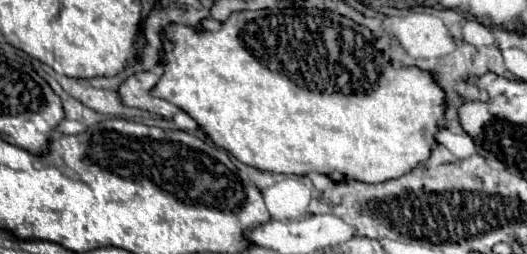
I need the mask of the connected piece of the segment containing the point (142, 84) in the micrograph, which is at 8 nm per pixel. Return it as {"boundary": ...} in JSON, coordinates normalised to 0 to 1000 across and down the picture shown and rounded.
{"boundary":[[[260,283],[245,299],[222,354],[230,409],[264,425],[264,433],[279,433],[287,449],[302,449],[309,465],[324,465],[328,449],[340,441],[340,425],[328,417],[324,402],[290,386],[283,370],[283,354],[294,339],[298,315],[302,315],[302,283]]]}

